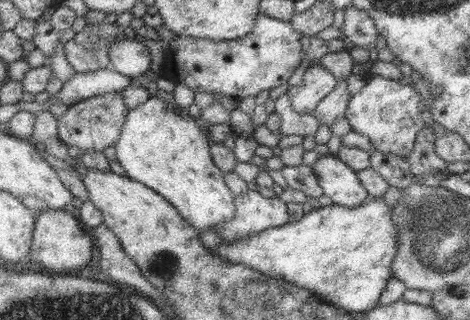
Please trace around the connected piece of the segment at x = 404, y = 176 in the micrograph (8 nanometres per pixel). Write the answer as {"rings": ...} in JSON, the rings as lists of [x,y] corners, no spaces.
{"rings":[[[426,128],[421,132],[418,132],[414,149],[408,156],[400,157],[393,153],[382,153],[381,151],[374,151],[370,156],[371,168],[382,175],[389,185],[394,185],[401,190],[414,184],[426,184],[427,186],[442,186],[442,181],[446,179],[451,173],[448,170],[448,162],[442,160],[442,157],[436,154],[436,148],[434,148],[434,130],[432,128]]]}

